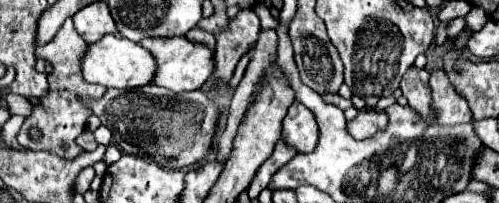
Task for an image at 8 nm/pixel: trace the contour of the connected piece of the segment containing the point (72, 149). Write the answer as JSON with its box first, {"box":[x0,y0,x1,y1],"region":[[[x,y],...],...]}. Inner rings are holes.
{"box":[18,19,106,159],"region":[[[66,19],[62,29],[50,43],[42,45],[42,49],[36,49],[36,57],[50,61],[54,65],[54,73],[48,77],[48,83],[50,83],[48,95],[40,99],[40,105],[36,105],[32,115],[26,117],[22,131],[18,133],[18,143],[24,149],[34,149],[30,129],[36,125],[40,131],[40,139],[36,139],[36,151],[50,151],[66,159],[74,159],[76,155],[82,153],[82,149],[76,145],[76,137],[84,131],[84,123],[92,113],[78,101],[78,97],[102,97],[106,91],[106,87],[90,85],[82,77],[82,69],[80,69],[82,53],[86,53],[86,41],[74,31],[72,19]]]}

